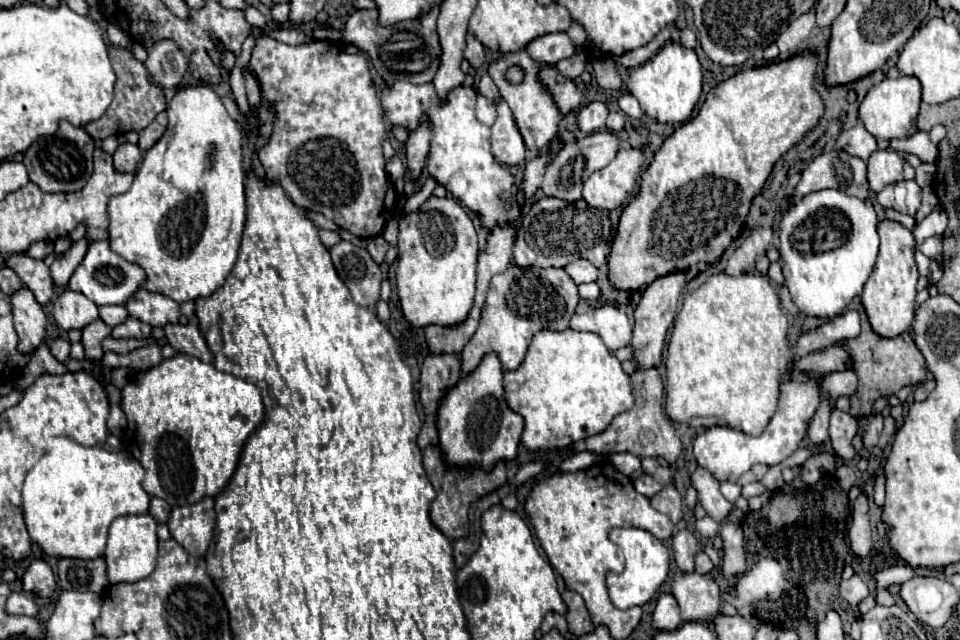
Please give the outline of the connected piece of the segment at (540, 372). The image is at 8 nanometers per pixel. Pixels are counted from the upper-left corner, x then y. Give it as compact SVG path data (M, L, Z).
M571 328L563 332L539 330L531 340L523 364L517 370L505 372L505 398L509 408L525 418L525 430L521 438L525 448L533 452L545 452L561 450L577 440L601 434L617 414L633 408L633 382L631 376L621 368L621 362L615 358L613 350L603 344L599 334L577 332Z

